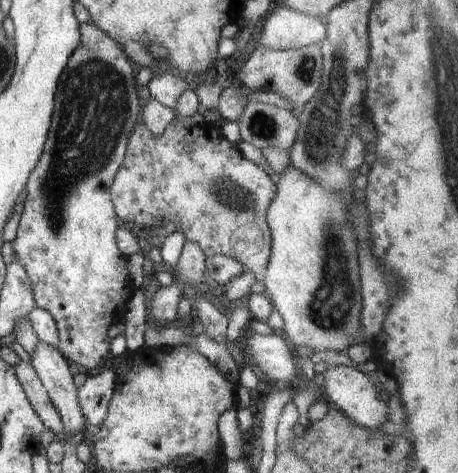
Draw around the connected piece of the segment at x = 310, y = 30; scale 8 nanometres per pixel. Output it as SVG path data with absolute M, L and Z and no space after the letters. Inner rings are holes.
M277 2L260 25L259 46L275 51L301 49L326 38L325 20L282 7Z

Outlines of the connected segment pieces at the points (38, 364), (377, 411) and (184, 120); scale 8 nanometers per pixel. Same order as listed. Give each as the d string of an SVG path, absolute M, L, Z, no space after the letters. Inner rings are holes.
M39 340L30 356L30 362L48 391L53 405L58 409L66 433L84 432L85 416L67 359L57 348Z
M332 364L323 372L327 399L340 406L355 423L366 428L377 429L380 424L387 420L388 399L382 391L377 390L372 378L366 373L347 365Z
M176 113L160 136L156 136L144 121L135 124L124 160L111 186L111 199L122 224L138 224L150 230L161 226L162 220L174 222L177 231L181 227L186 241L198 243L206 258L224 255L236 259L254 274L258 282L263 282L271 255L266 211L275 193L274 181L261 166L246 159L216 123L195 124L190 117Z

